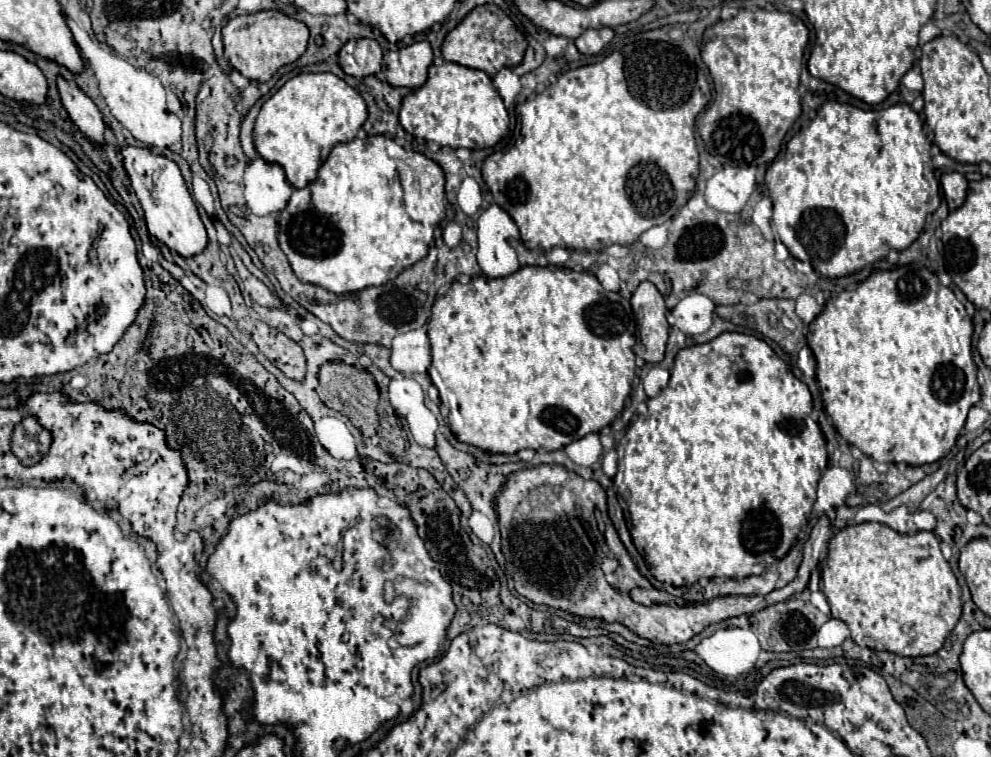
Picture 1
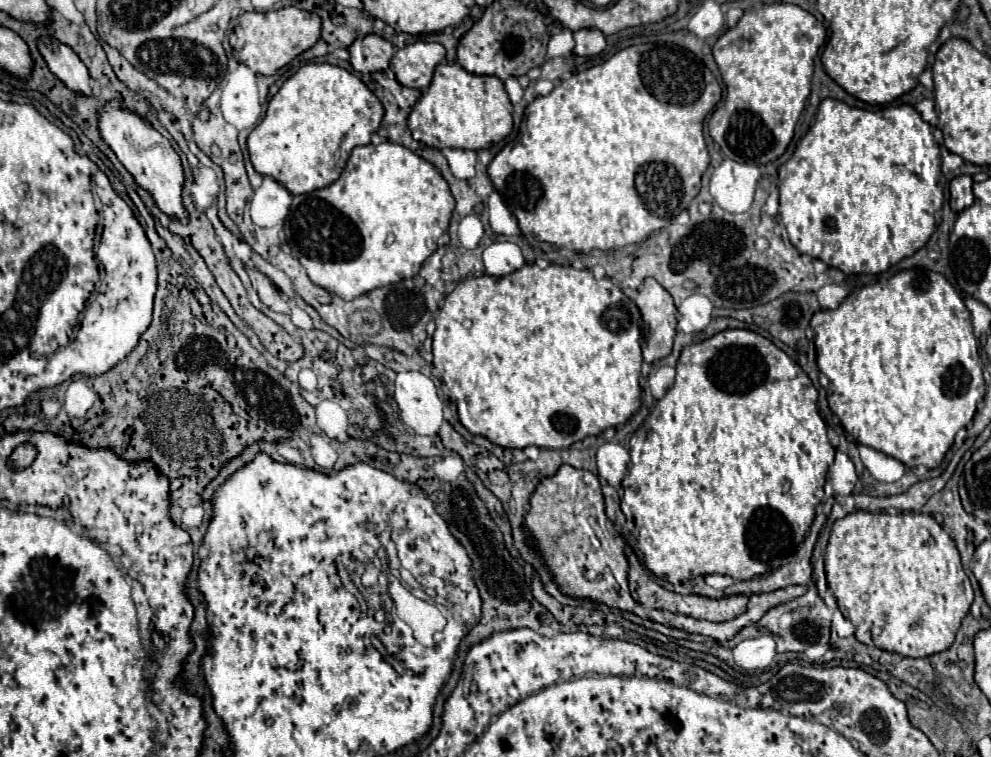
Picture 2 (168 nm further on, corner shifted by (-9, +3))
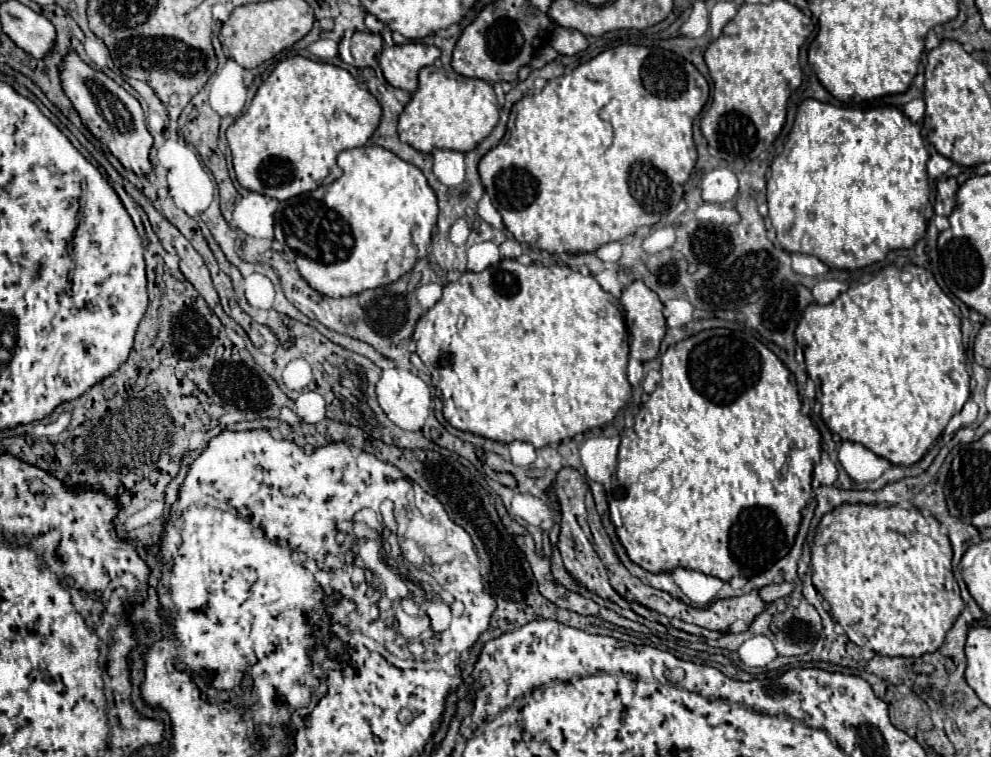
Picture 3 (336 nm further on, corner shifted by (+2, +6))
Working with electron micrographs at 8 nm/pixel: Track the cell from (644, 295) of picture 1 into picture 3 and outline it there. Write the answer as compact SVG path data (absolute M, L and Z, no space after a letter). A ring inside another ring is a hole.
M633 281L623 289L619 301L625 307L631 357L639 361L655 359L667 331L665 317L661 313L663 303L659 301L657 293L651 291L643 281Z

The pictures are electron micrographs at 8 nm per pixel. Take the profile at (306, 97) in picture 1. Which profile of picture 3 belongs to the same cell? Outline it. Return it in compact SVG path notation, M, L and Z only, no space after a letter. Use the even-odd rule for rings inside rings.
M289 57L263 81L243 117L235 119L235 123L227 129L237 181L249 191L257 191L279 201L313 191L319 185L333 183L341 175L337 155L345 149L363 147L377 129L379 119L381 107L377 99L367 89L361 89L349 71L307 57Z

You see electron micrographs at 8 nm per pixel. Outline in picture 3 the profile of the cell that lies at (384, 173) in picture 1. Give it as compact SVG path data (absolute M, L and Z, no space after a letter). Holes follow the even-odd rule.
M365 145L341 151L337 163L343 171L331 185L291 197L281 203L275 223L275 239L283 245L283 253L293 261L301 277L327 297L351 297L365 289L375 289L397 281L411 271L415 263L427 255L431 231L437 223L437 197L429 187L423 171L399 159L385 147Z

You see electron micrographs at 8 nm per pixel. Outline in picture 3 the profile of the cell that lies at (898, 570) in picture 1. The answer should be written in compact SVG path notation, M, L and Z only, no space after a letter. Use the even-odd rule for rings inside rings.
M841 505L835 511L823 515L819 533L815 537L813 549L811 549L811 571L813 571L813 585L823 595L823 599L829 603L831 615L837 619L837 623L845 629L845 635L855 643L869 647L871 651L887 657L921 657L923 653L937 651L943 641L945 633L951 629L959 613L963 611L963 601L959 595L959 585L951 573L953 549L949 543L949 537L941 531L941 525L935 517L923 515L919 509L901 509L901 507L877 507L877 505Z

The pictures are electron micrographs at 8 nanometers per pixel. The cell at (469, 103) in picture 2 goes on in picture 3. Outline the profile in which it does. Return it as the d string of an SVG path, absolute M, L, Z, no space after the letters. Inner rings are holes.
M429 65L419 73L419 87L399 115L397 131L403 143L409 143L423 153L431 153L433 149L467 153L491 135L497 121L497 97L487 81L463 77L455 71Z

